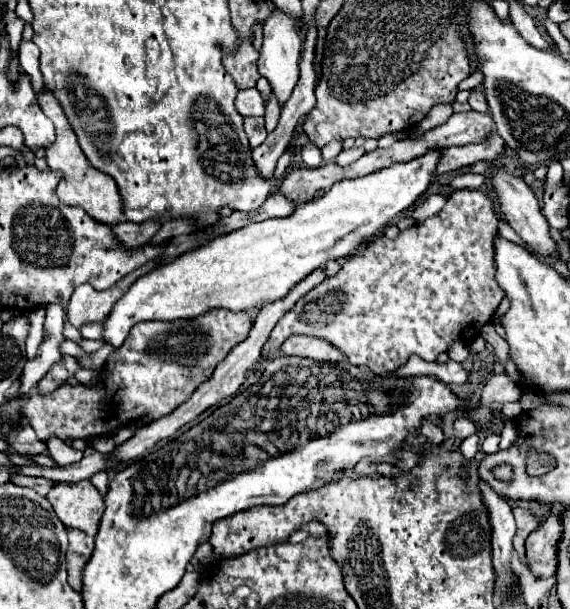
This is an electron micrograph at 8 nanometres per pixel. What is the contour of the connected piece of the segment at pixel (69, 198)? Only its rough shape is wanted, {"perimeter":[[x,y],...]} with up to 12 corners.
{"perimeter":[[39,98],[55,124],[47,164],[61,170],[61,204],[83,208],[93,220],[115,226],[123,198],[115,180],[95,172],[59,102]]}

